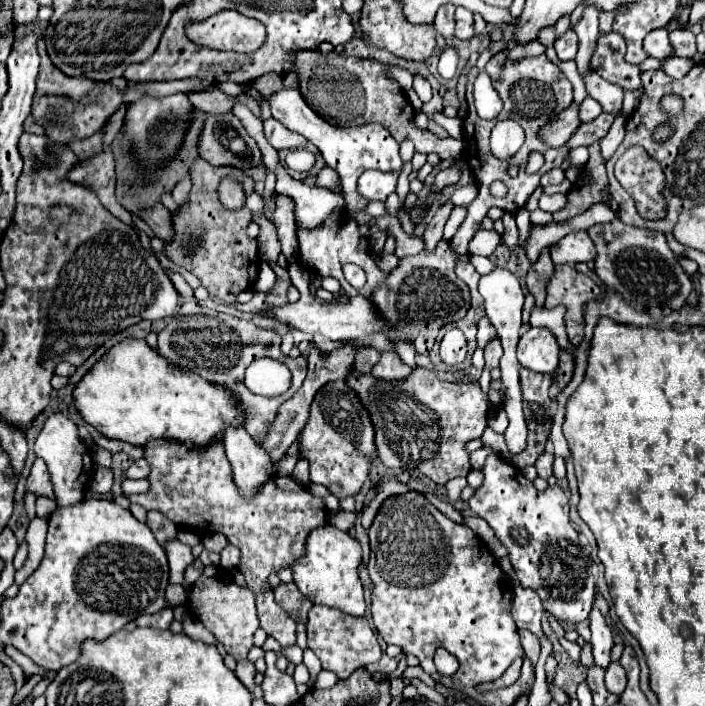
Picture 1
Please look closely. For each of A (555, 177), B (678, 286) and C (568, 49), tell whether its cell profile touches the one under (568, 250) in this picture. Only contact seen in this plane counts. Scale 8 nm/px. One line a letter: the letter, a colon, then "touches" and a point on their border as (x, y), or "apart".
A: apart
B: touches (594, 244)
C: apart

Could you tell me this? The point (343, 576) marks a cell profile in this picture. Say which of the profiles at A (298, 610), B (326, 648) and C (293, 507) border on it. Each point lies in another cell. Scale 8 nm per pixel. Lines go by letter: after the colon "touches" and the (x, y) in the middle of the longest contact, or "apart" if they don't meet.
A: touches (302, 593)
B: touches (338, 609)
C: touches (306, 542)

